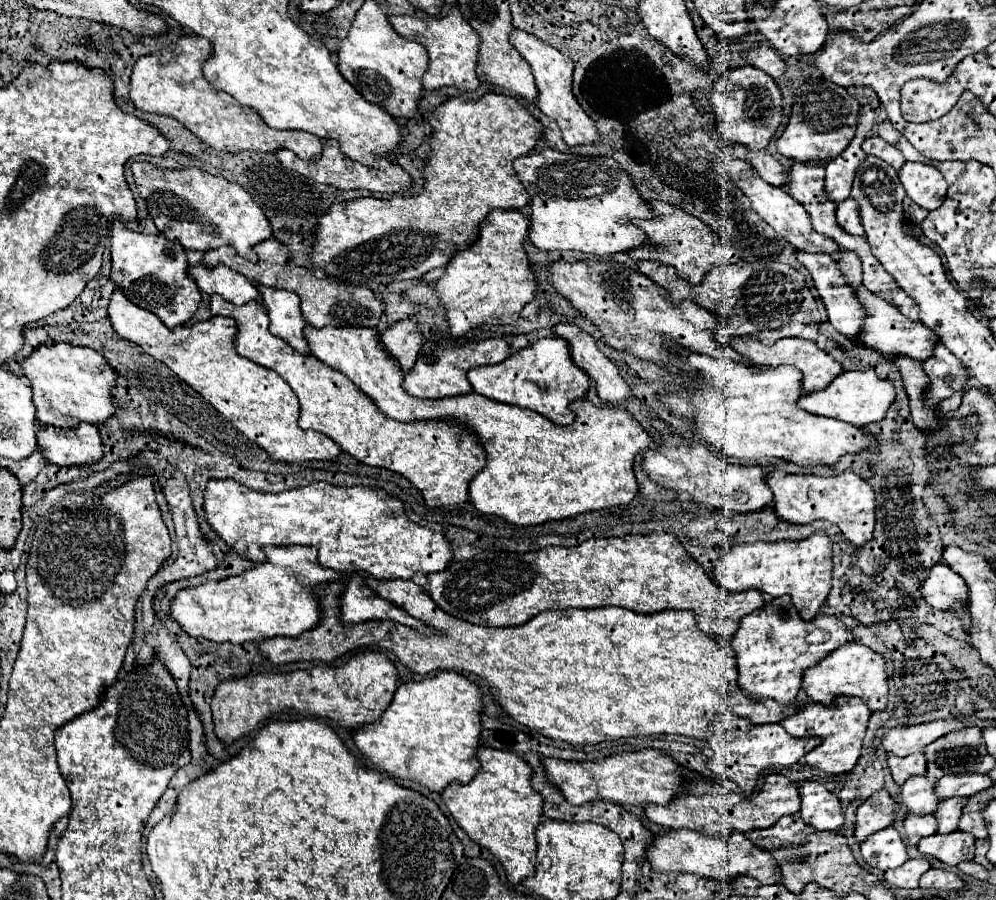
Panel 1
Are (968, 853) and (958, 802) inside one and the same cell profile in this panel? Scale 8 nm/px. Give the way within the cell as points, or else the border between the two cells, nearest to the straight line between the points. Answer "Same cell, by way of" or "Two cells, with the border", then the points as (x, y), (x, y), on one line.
Two cells, with the border (937, 832), (940, 832), (941, 834), (950, 834), (957, 830)

